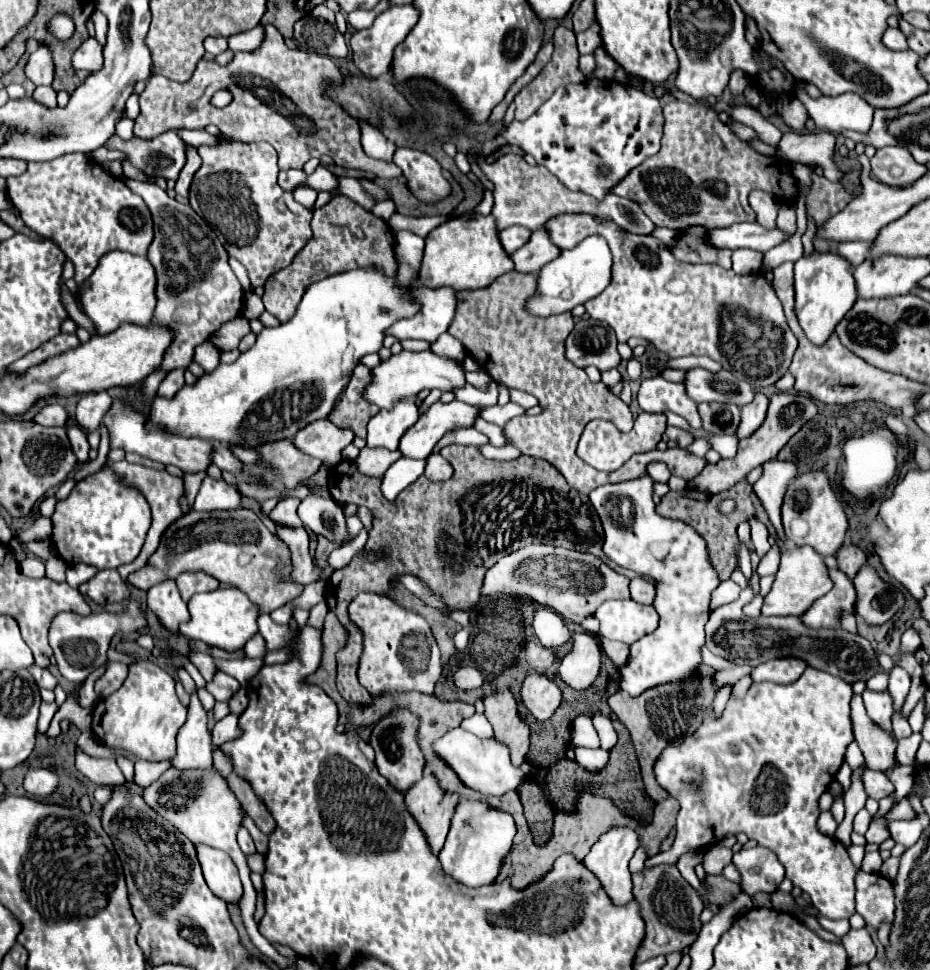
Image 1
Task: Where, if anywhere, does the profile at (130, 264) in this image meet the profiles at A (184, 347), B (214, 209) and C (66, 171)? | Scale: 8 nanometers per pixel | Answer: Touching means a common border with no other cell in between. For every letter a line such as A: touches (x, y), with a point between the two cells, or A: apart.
A: touches (155, 285)
B: apart
C: touches (107, 253)

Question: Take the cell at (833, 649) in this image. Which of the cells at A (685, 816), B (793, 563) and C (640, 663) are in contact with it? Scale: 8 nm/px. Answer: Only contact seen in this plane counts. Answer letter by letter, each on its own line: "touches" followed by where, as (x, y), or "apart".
A: touches (830, 673)
B: touches (780, 615)
C: touches (705, 625)

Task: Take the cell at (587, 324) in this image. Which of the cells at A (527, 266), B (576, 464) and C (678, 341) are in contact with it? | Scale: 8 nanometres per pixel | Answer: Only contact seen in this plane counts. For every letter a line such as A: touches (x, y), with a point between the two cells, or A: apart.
A: apart
B: touches (564, 349)
C: touches (605, 322)

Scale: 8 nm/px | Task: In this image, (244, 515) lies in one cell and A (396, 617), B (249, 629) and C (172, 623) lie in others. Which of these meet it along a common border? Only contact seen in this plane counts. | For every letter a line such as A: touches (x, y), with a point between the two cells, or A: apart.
A: apart
B: touches (245, 594)
C: touches (160, 582)

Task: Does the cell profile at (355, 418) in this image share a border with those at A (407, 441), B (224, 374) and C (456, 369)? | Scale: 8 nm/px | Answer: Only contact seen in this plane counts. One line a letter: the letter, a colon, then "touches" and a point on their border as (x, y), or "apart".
A: apart
B: touches (344, 390)
C: touches (364, 390)

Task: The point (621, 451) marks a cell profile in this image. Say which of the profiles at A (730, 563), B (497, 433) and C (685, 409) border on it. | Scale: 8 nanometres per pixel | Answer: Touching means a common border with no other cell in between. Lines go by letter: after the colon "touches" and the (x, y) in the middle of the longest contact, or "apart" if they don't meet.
A: apart
B: apart
C: touches (653, 412)

